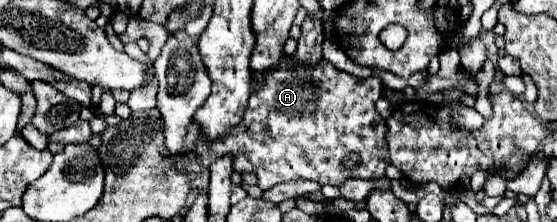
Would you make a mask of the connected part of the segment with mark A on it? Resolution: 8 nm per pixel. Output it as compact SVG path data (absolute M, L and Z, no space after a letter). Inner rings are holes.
M284 57L274 71L266 71L262 81L252 83L252 101L244 113L244 119L230 135L222 135L218 143L196 143L194 155L202 167L210 167L214 159L222 159L222 155L234 155L234 171L236 173L256 173L258 187L270 189L282 181L292 179L310 179L320 185L340 187L350 177L360 179L380 179L384 177L384 169L390 165L390 153L386 151L386 121L376 111L376 101L382 95L382 81L376 77L360 79L350 73L336 69L330 61L320 59L314 67L302 67L302 63ZM356 153L360 155L360 163L354 169L344 165L344 157Z

